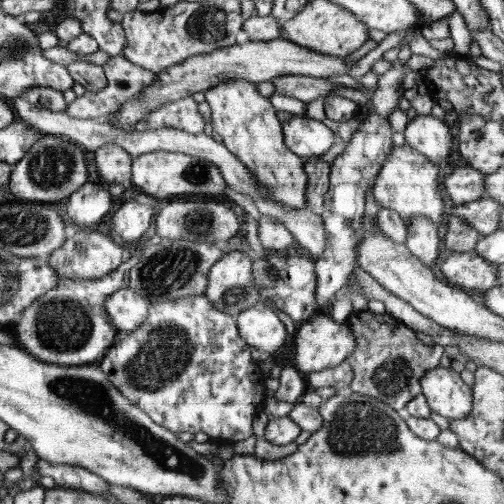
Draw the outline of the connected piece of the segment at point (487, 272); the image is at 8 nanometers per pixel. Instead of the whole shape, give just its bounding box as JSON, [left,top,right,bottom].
[440,250,499,291]

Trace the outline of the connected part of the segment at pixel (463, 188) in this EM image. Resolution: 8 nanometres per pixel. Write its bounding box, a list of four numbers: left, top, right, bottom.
[446,167,486,205]

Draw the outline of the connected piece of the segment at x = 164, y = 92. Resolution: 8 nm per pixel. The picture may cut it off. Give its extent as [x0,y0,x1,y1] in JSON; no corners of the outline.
[108,38,355,127]

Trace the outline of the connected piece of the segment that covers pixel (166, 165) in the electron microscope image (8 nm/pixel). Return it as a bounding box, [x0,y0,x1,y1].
[132,150,228,198]

